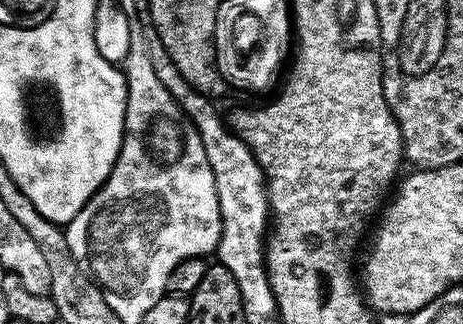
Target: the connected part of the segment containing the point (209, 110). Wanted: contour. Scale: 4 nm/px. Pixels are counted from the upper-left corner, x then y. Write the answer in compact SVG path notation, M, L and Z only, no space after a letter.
M152 54L153 69L161 85L169 89L180 110L187 115L205 145L205 157L209 157L209 169L213 169L213 181L217 185L217 201L221 209L221 237L217 248L218 262L224 267L259 267L265 263L265 236L269 231L269 204L267 184L257 157L241 141L239 136L219 116L219 111L208 96L202 95L181 73L166 54Z

